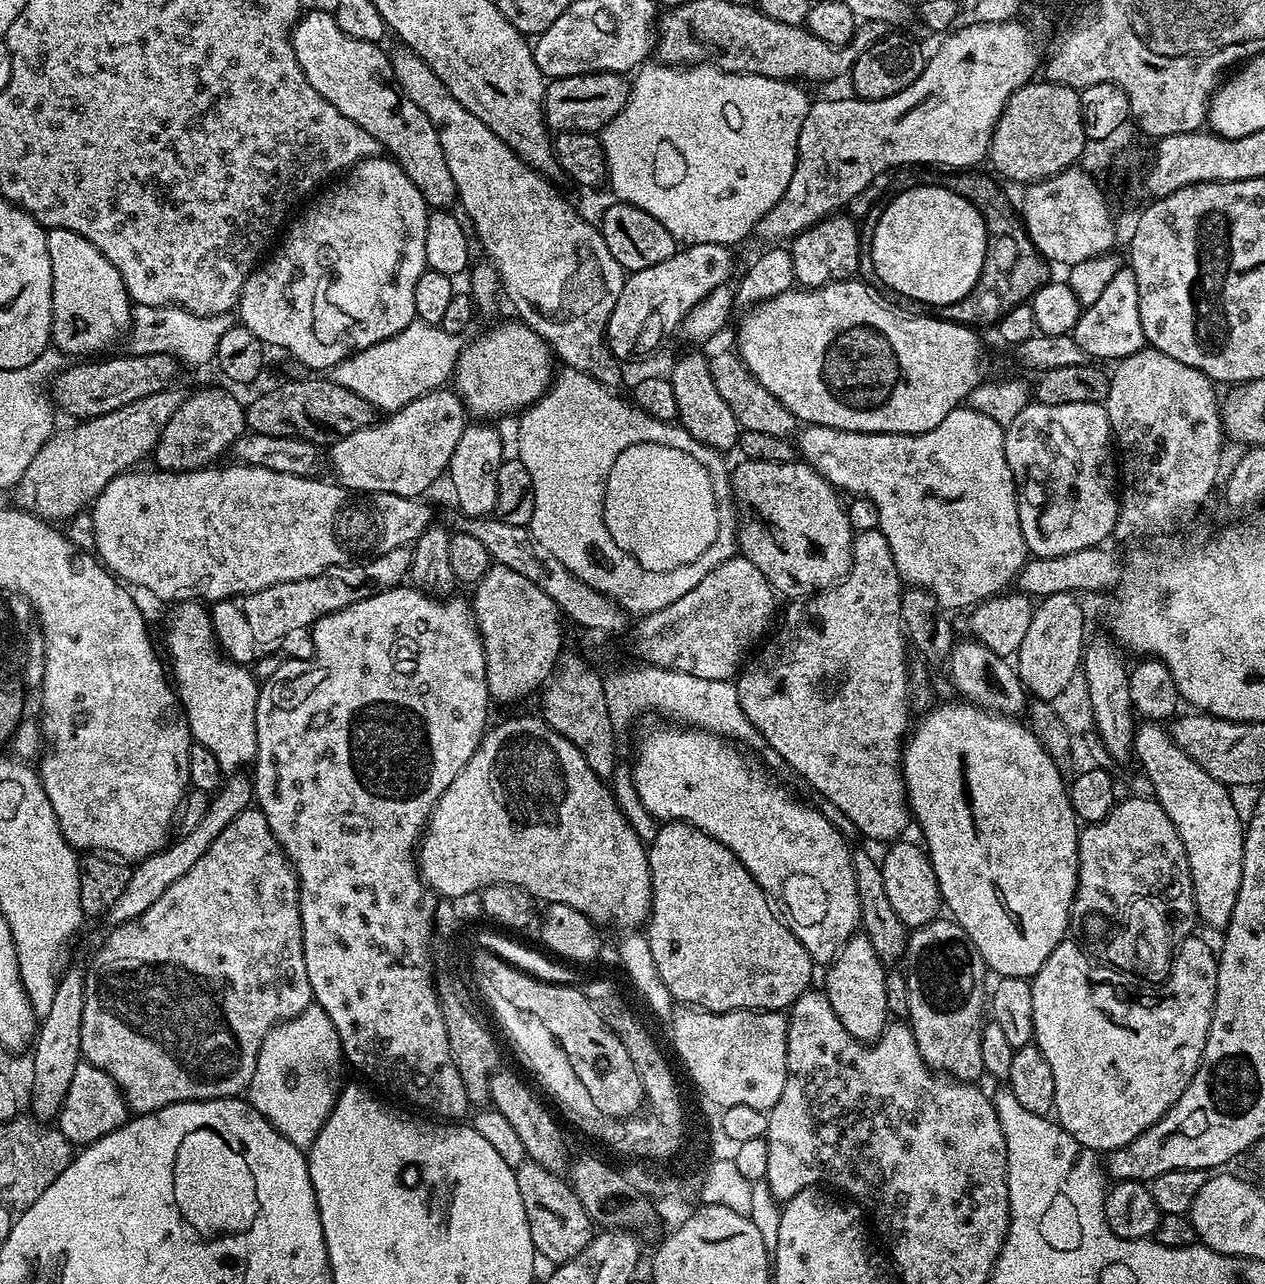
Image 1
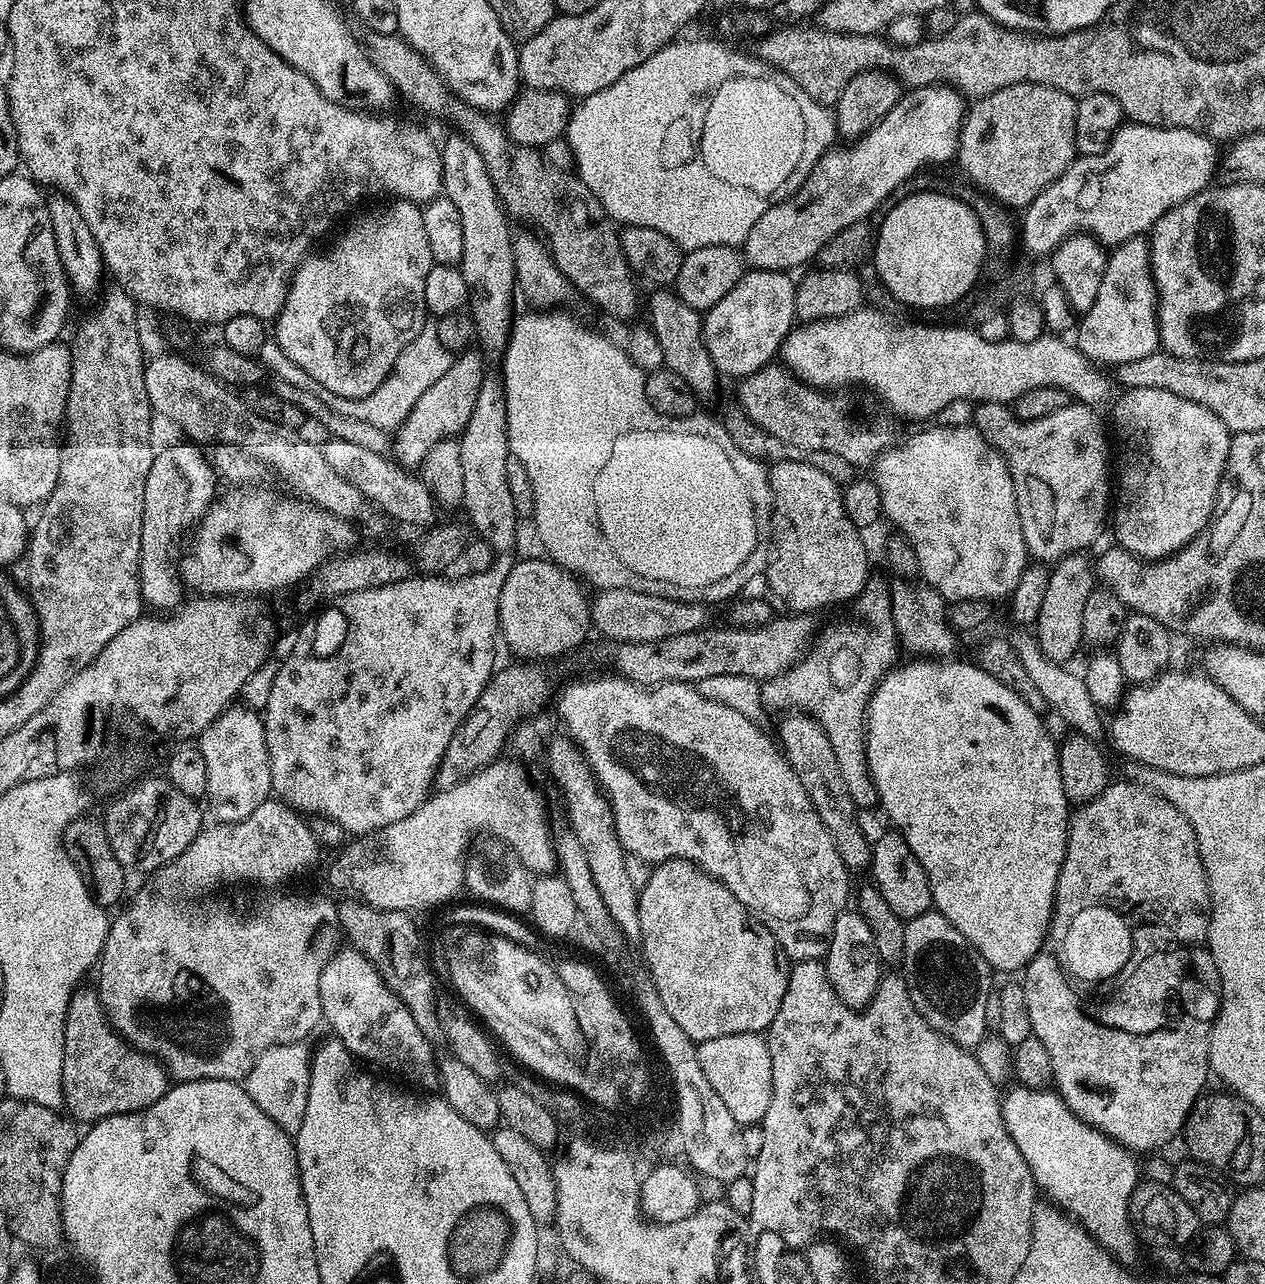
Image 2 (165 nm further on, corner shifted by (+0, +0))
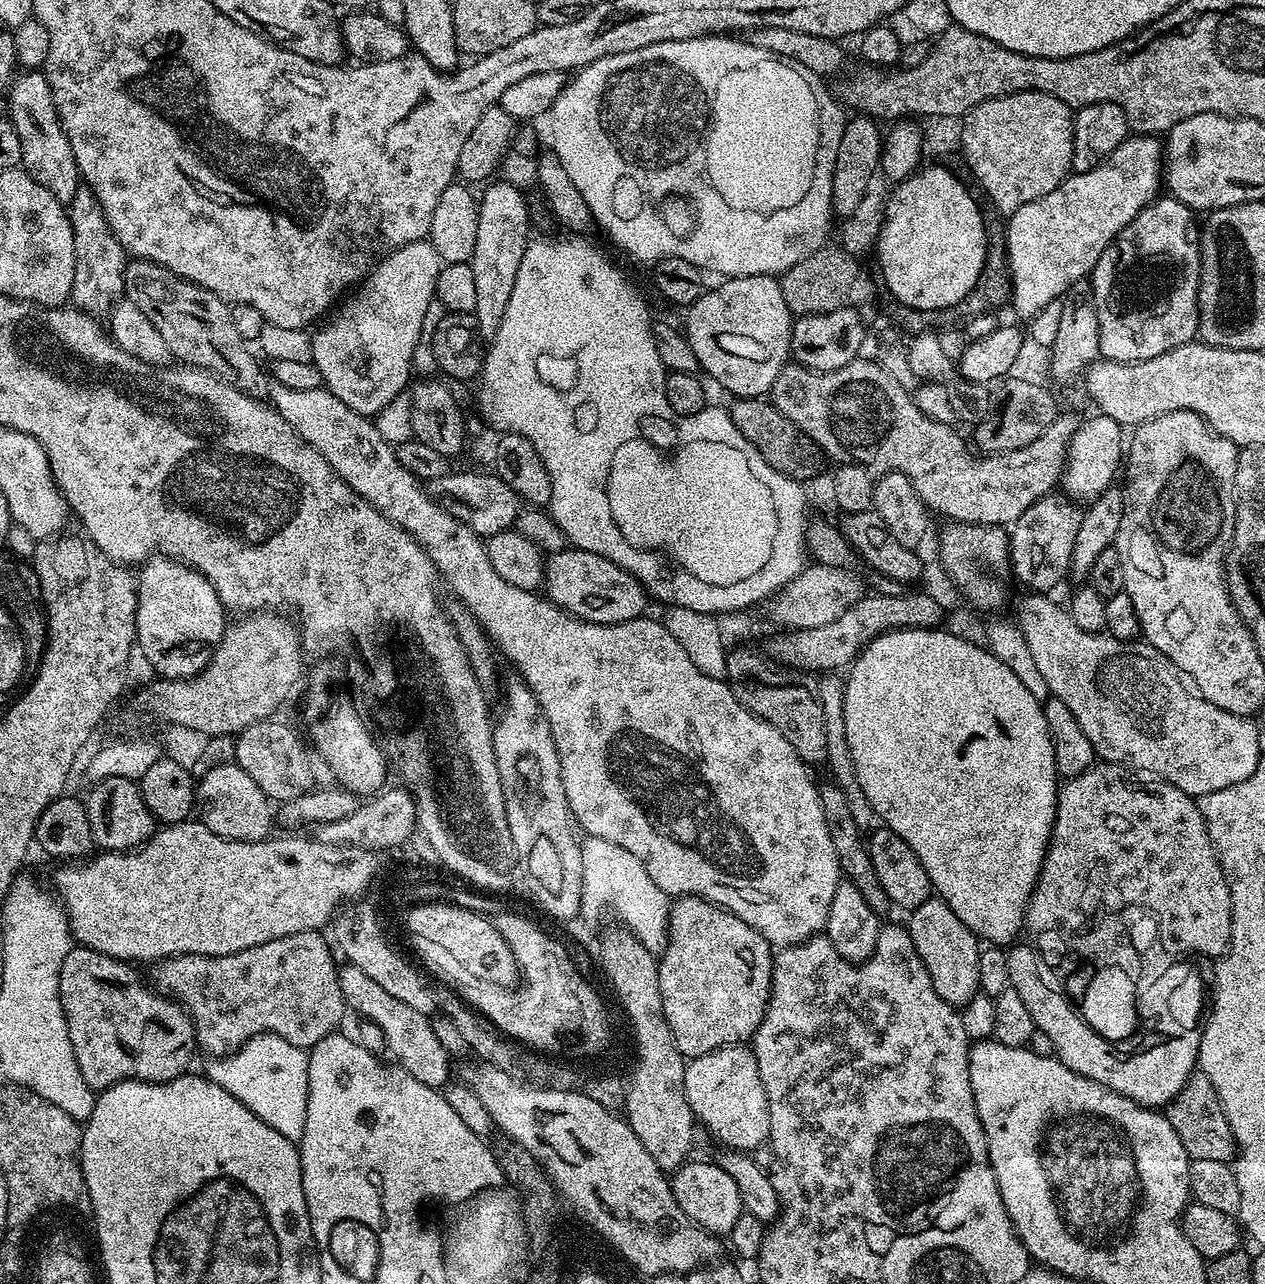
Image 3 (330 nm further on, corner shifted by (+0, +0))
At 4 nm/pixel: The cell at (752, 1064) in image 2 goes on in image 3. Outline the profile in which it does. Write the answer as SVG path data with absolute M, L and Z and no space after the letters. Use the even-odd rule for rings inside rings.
M747 1043L731 1044L710 1054L691 1057L684 1066L684 1089L693 1117L698 1118L699 1123L701 1120L708 1127L709 1134L725 1144L725 1149L751 1153L752 1149L768 1140L770 1106L762 1086L762 1074L758 1074L756 1056Z

